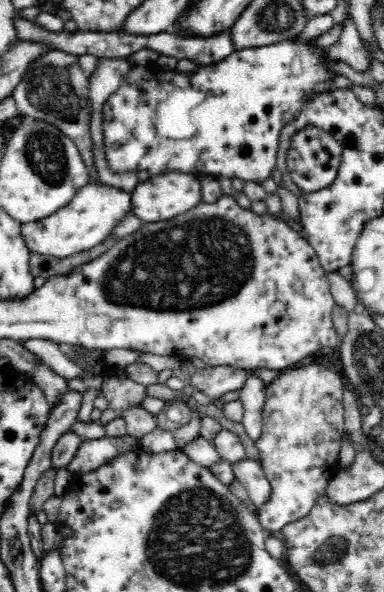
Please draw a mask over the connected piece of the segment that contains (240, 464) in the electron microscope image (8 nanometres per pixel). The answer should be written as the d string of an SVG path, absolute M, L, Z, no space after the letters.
M246 458L233 463L232 470L236 480L241 481L245 487L252 502L257 508L260 507L269 498L271 490L269 479L265 476L260 464L253 459Z

